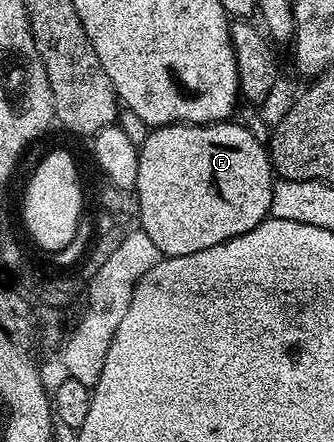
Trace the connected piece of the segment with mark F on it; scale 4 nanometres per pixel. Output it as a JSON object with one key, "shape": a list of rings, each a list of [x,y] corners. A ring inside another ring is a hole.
{"shape":[[[227,120],[214,125],[162,125],[150,131],[137,154],[139,179],[135,194],[140,209],[139,225],[165,257],[207,251],[207,247],[251,231],[270,216],[273,163],[268,148],[240,123]]]}

